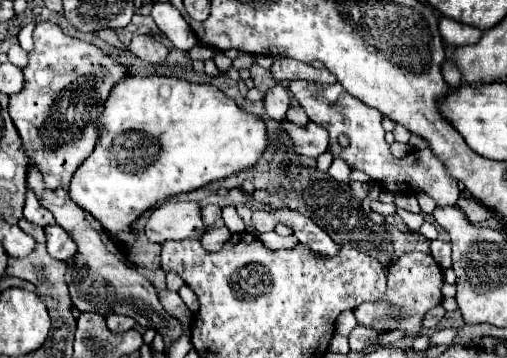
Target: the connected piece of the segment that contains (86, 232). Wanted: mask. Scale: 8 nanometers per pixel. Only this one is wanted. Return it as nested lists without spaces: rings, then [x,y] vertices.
[[[34,163],[28,165],[28,173],[26,173],[26,185],[30,191],[34,191],[34,195],[38,197],[40,205],[46,207],[56,223],[70,233],[70,237],[74,239],[78,251],[74,255],[74,269],[72,269],[72,281],[70,281],[70,297],[72,297],[72,305],[84,313],[84,311],[96,311],[100,315],[110,315],[110,313],[118,313],[118,315],[128,315],[132,317],[138,325],[146,327],[146,329],[154,329],[158,333],[166,333],[170,335],[174,341],[180,339],[182,335],[190,335],[188,327],[182,327],[180,323],[174,323],[174,319],[170,319],[170,315],[164,311],[164,307],[158,301],[158,293],[152,287],[152,283],[142,277],[134,267],[130,267],[126,261],[118,259],[116,255],[112,255],[106,245],[100,239],[100,233],[90,225],[90,221],[86,219],[86,213],[70,199],[68,189],[66,187],[58,187],[58,189],[48,189],[44,185],[42,173],[38,171],[38,167]]]

